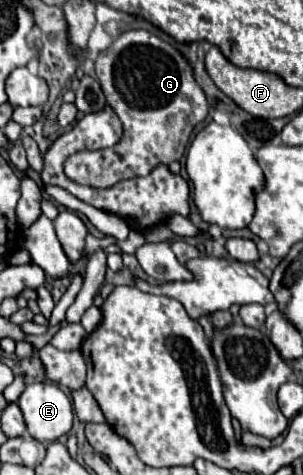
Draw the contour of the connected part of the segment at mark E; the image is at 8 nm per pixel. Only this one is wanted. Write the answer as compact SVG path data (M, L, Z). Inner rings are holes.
M52 382L26 384L18 398L28 434L38 442L54 442L72 428L72 402Z

